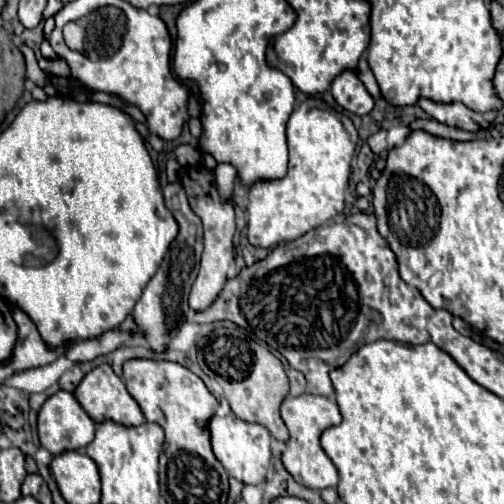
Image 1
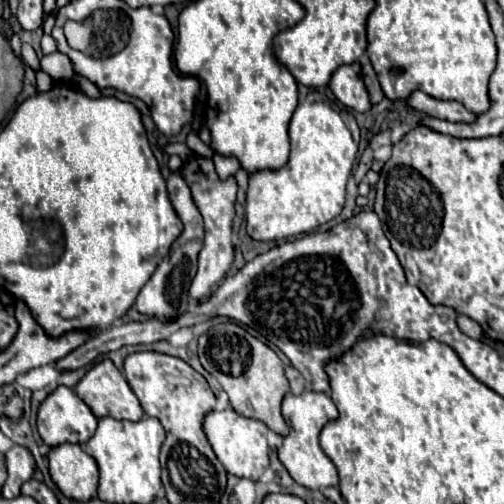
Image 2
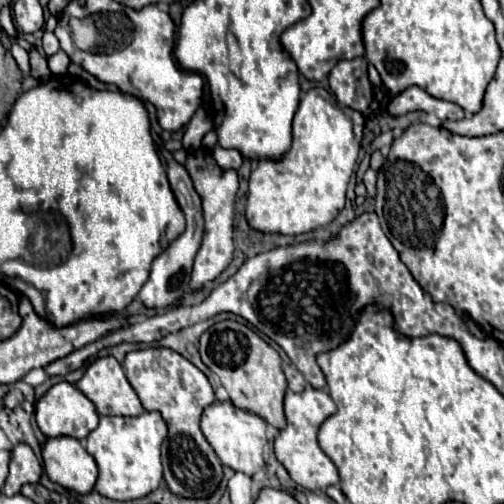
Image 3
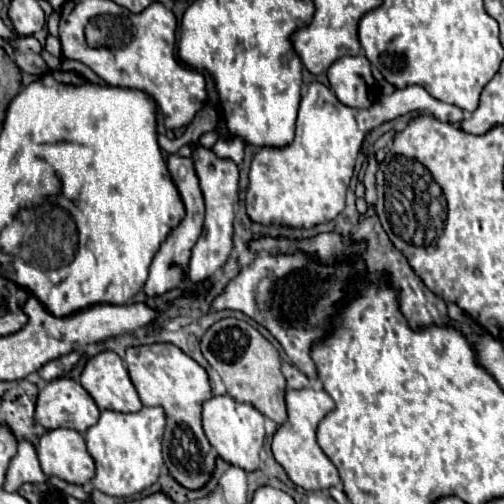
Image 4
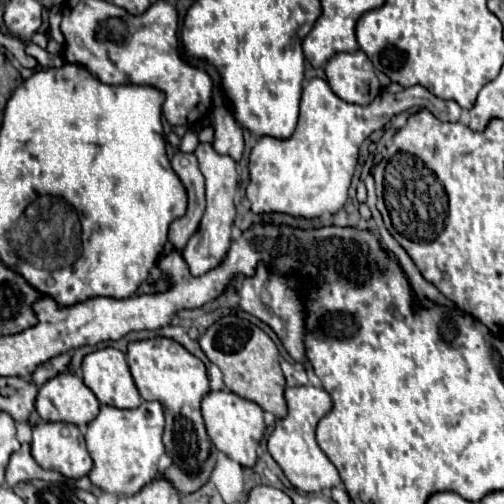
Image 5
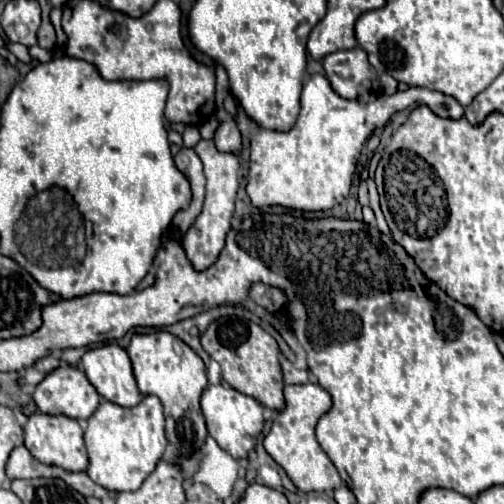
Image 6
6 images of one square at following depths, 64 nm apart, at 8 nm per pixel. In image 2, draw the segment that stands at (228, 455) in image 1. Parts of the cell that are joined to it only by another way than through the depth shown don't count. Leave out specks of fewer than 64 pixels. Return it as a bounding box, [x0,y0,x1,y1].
[202,406,268,480]

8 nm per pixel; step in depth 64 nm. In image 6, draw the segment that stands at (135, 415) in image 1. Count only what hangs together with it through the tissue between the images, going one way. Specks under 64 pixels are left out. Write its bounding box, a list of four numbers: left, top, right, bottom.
[84,344,142,406]

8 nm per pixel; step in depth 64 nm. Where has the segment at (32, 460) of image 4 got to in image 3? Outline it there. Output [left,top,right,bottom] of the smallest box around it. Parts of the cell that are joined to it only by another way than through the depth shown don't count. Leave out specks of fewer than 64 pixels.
[4,444,42,496]

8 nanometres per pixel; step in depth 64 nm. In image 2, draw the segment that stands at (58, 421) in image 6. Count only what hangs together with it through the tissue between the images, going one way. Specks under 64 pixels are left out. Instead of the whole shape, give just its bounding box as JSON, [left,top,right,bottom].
[48,444,98,500]

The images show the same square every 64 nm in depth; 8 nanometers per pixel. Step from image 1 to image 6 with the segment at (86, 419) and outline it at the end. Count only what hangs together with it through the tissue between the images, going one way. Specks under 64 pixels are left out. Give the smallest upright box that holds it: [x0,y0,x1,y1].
[32,366,100,420]

